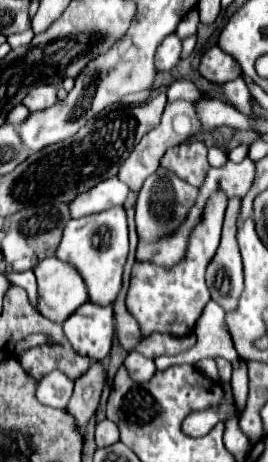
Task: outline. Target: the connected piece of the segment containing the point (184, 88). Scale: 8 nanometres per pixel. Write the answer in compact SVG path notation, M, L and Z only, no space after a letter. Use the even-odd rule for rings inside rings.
M176 81L176 83L172 83L170 85L170 89L168 89L168 101L172 103L172 101L178 101L178 99L184 99L184 101L196 101L196 99L200 99L202 95L198 93L198 89L194 87L194 83L190 83L190 81Z

